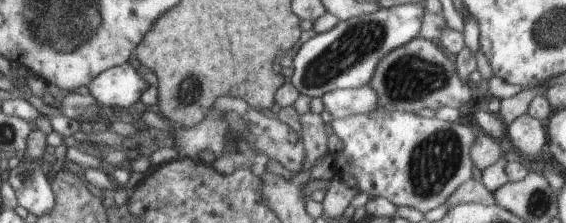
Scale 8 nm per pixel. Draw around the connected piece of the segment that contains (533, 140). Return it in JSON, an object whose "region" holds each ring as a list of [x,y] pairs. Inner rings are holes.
{"region":[[[528,113],[520,115],[505,130],[511,142],[523,154],[534,156],[547,143],[545,122],[532,118]]]}

